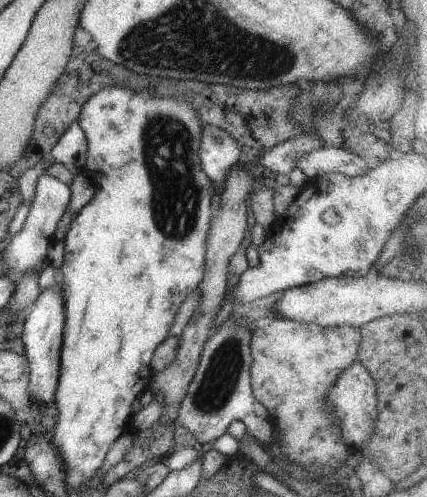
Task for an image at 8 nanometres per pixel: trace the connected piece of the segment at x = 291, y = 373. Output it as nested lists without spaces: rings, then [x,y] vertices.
[[[276,318],[269,326],[259,328],[251,336],[252,366],[251,385],[254,398],[268,410],[275,428],[276,448],[279,456],[291,464],[304,466],[327,466],[344,470],[349,447],[342,442],[342,430],[336,418],[330,414],[326,404],[326,394],[333,382],[350,364],[357,360],[362,336],[360,327],[323,327],[316,323]]]

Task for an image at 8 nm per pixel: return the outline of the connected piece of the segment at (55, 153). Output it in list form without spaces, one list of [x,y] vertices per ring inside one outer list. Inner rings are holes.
[[[76,121],[72,122],[70,128],[62,134],[62,138],[59,138],[58,144],[52,148],[50,156],[64,166],[68,166],[68,170],[82,171],[86,165],[87,148],[86,133]]]

